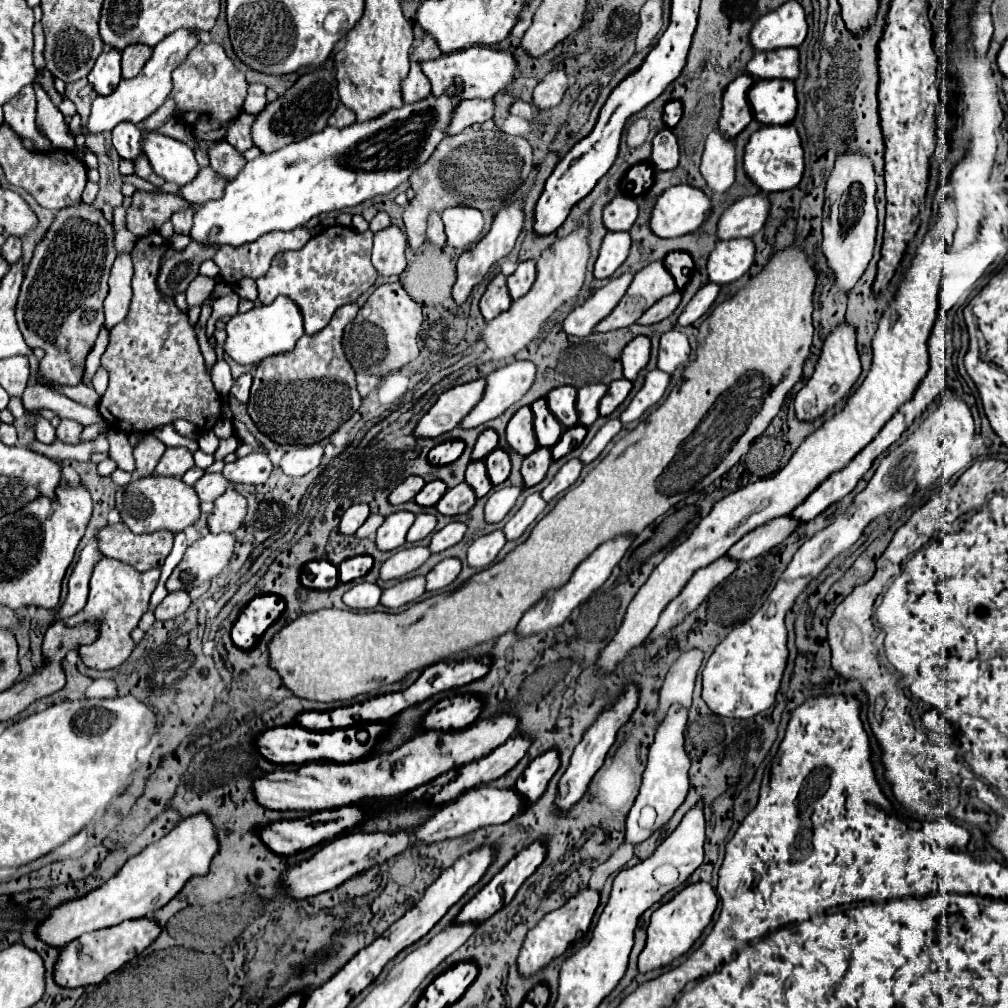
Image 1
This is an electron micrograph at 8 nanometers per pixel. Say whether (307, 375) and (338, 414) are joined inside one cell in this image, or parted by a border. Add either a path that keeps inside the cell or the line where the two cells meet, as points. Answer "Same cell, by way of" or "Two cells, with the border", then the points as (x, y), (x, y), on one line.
Same cell, by way of (308, 387)

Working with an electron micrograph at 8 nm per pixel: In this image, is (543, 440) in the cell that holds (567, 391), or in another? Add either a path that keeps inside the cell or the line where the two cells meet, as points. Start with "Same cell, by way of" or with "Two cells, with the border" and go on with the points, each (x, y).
Two cells, with the border (545, 398), (546, 404), (548, 404), (550, 412), (554, 414), (556, 420), (560, 422), (564, 430)

